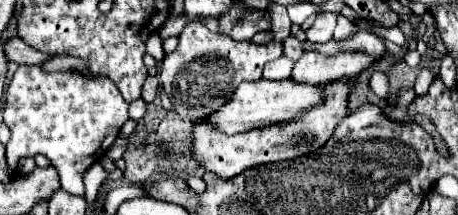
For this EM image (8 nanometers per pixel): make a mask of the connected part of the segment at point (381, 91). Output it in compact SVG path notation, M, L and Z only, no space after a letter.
M375 71L370 80L370 87L377 96L388 102L389 80L384 73Z

